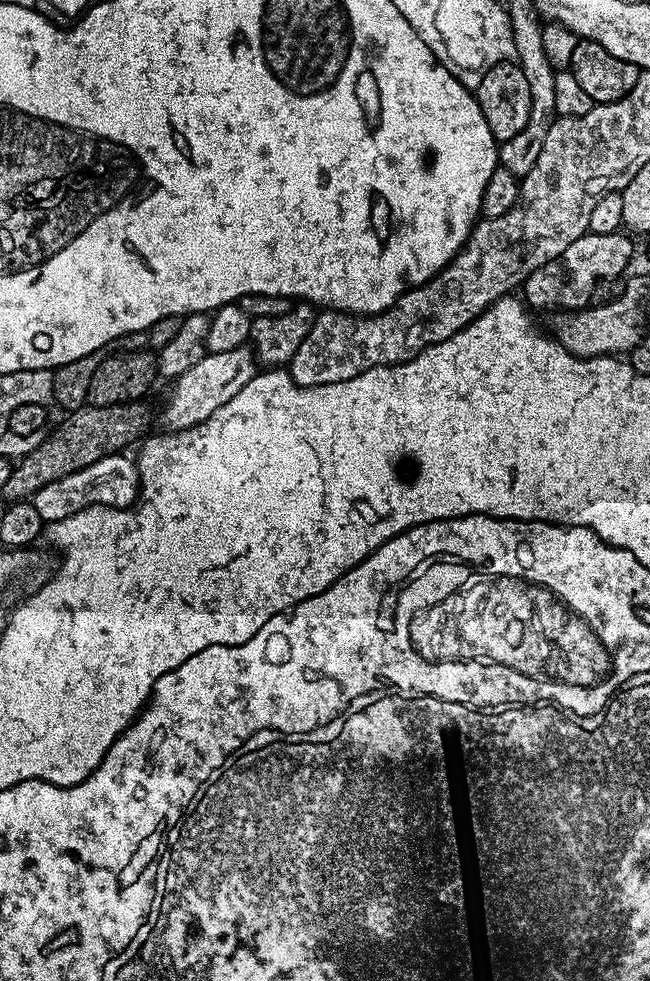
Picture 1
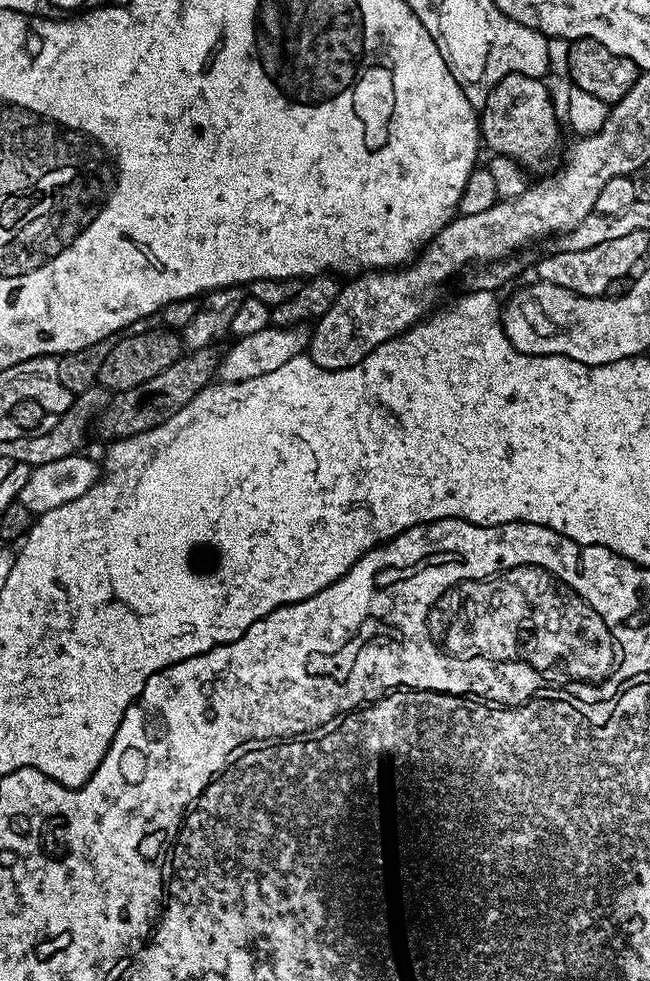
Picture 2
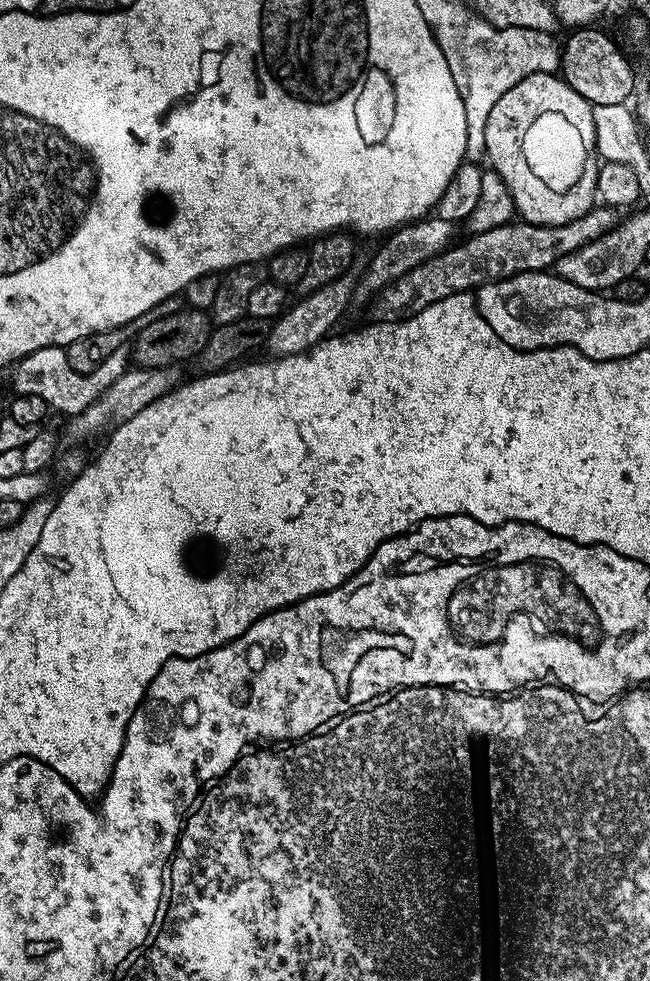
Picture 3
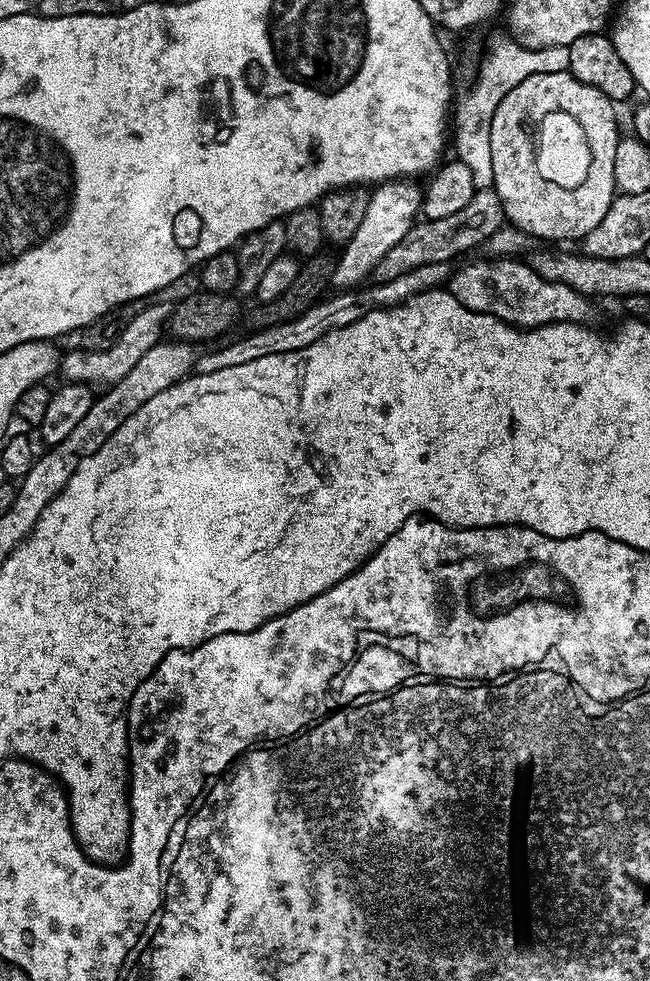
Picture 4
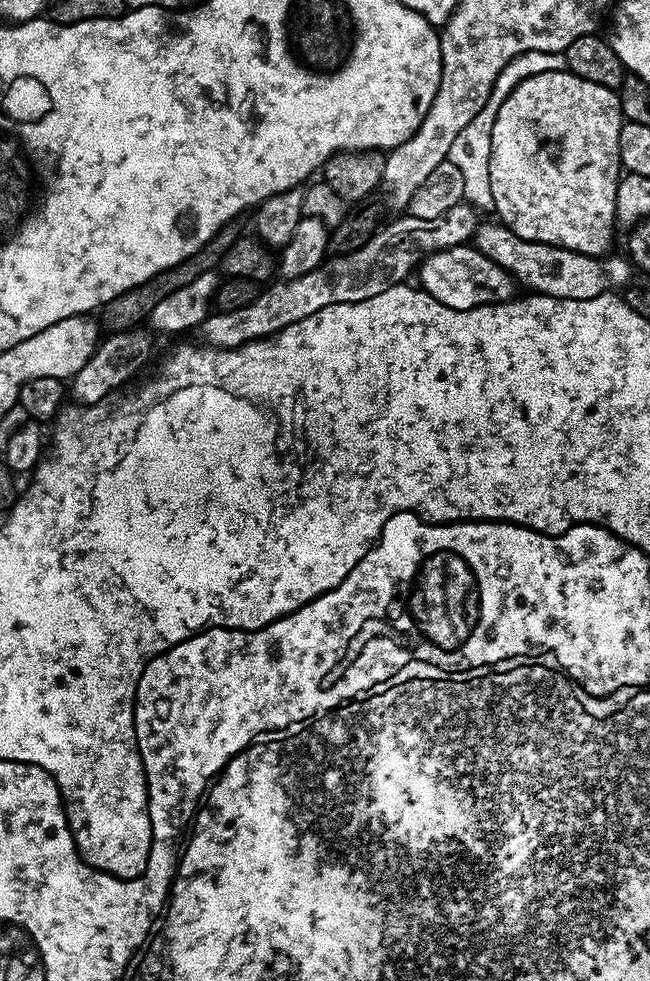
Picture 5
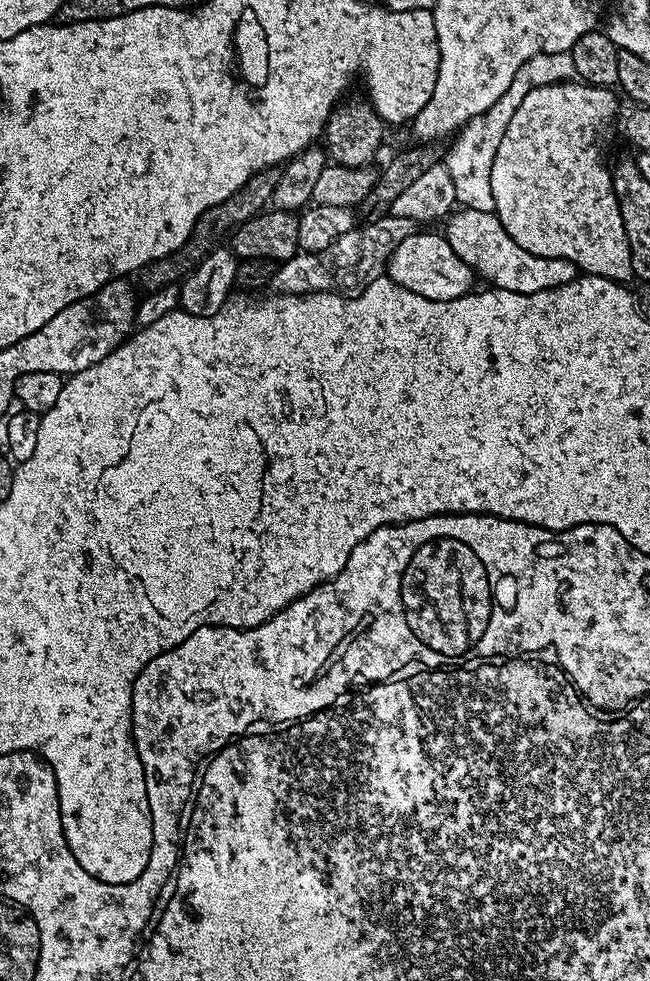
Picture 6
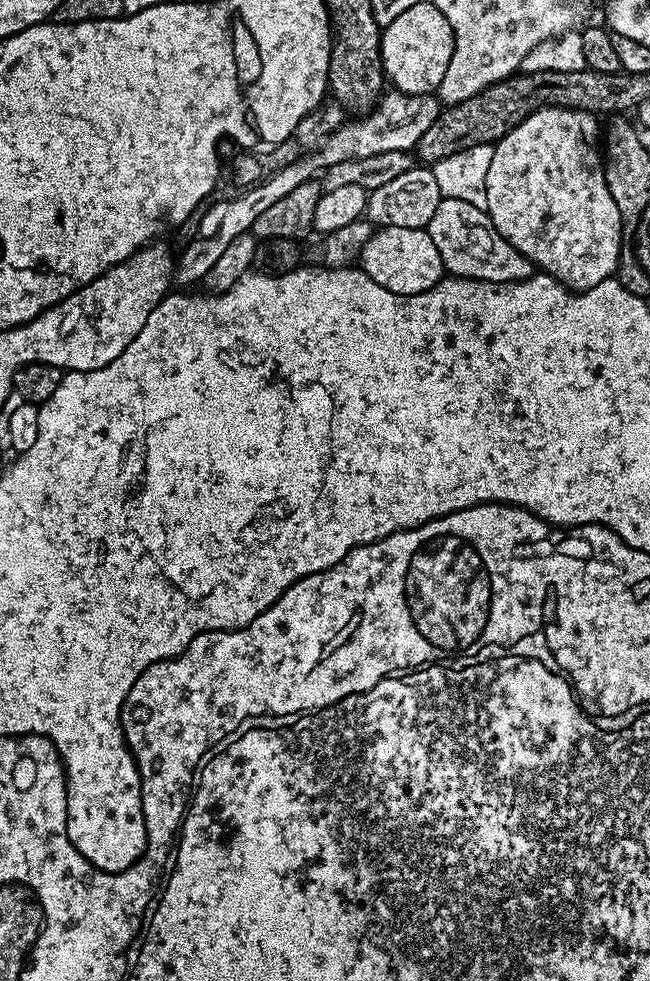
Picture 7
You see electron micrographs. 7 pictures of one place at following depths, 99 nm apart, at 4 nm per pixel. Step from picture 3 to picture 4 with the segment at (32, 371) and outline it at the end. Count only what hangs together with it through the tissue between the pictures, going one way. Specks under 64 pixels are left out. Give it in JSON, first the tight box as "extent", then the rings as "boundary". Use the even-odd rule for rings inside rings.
{"extent":[58,303,173,386],"boundary":[[[149,303],[149,308],[144,308],[129,324],[125,323],[120,330],[119,338],[108,347],[105,352],[77,352],[63,353],[58,364],[58,372],[61,372],[65,381],[73,384],[87,384],[97,386],[111,386],[117,384],[130,370],[134,370],[135,364],[142,359],[142,354],[150,350],[150,346],[161,343],[166,329],[169,327],[169,320],[172,316],[173,305]]]}

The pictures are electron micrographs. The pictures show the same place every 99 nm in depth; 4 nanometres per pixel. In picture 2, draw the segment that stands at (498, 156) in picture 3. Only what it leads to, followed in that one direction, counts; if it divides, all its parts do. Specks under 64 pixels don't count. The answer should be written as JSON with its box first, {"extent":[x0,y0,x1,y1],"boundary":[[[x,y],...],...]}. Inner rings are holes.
{"extent":[480,72,560,166],"boundary":[[[515,72],[502,78],[490,90],[480,121],[483,143],[493,149],[495,155],[508,156],[519,164],[531,166],[556,148],[560,140],[560,124],[556,121],[556,108],[543,79],[523,76]]]}

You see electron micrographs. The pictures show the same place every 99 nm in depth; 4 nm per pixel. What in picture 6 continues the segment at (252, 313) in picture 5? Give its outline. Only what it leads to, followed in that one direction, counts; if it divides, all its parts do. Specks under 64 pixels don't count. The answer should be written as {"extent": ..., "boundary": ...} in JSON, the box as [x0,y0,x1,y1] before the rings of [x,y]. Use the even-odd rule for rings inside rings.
{"extent":[270,216,418,296],"boundary":[[[383,216],[380,220],[361,223],[342,234],[332,245],[317,252],[298,251],[296,256],[281,263],[270,277],[270,284],[277,293],[304,296],[307,292],[361,292],[370,280],[375,280],[388,267],[388,261],[403,239],[418,231],[417,221]],[[276,287],[276,288],[275,288]]]}

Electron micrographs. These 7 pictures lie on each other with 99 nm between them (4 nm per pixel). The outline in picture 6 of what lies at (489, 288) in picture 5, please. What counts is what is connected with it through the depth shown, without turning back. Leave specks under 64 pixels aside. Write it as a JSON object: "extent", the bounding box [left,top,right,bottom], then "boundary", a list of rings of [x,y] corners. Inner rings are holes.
{"extent":[386,230,476,301],"boundary":[[[418,230],[414,235],[403,239],[395,248],[388,261],[386,274],[396,284],[414,294],[421,294],[428,301],[453,301],[470,292],[475,285],[473,282],[476,282],[475,272],[458,258],[447,237],[424,230]]]}

